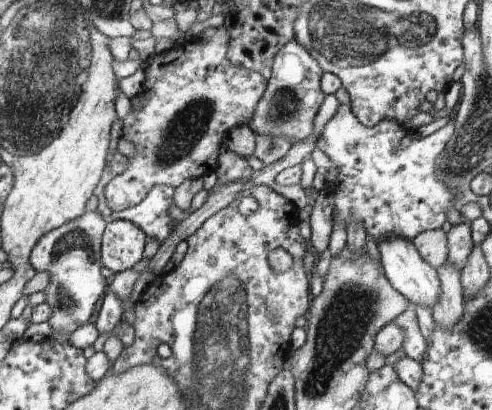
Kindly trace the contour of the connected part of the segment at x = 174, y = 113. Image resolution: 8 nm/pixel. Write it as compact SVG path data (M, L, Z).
M225 26L223 31L216 30L210 41L194 38L181 43L179 48L148 58L143 92L147 101L141 111L129 114L124 127L124 137L135 144L135 154L129 159L129 168L106 188L108 203L113 210L124 211L139 206L156 186L167 185L175 189L187 180L217 172L223 144L227 144L232 130L236 126L250 126L269 81L261 73L234 65L228 57L229 45L230 32Z

